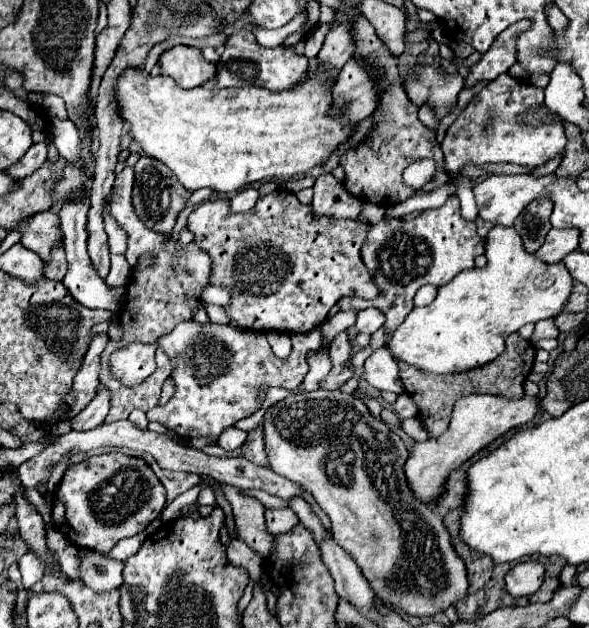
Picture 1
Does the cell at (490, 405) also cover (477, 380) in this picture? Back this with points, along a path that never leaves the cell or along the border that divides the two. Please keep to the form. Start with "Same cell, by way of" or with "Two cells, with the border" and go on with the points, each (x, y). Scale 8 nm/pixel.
Two cells, with the border (429, 439), (438, 438), (447, 430), (453, 406), (463, 396), (469, 394), (492, 394), (517, 399), (524, 395)

